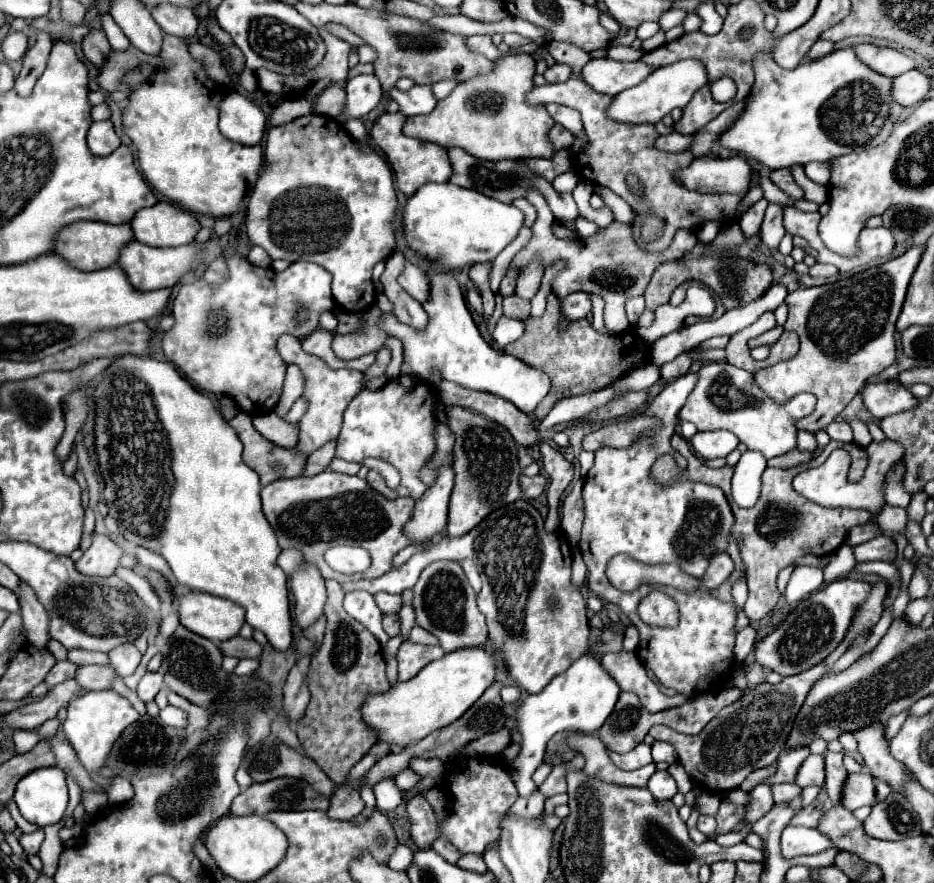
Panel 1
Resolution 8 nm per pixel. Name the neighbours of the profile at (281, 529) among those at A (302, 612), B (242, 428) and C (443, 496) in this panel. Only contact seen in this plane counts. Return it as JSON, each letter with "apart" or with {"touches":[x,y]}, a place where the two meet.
{"A":{"touches":[317,568]},"B":{"touches":[281,478]},"C":{"touches":[407,521]}}

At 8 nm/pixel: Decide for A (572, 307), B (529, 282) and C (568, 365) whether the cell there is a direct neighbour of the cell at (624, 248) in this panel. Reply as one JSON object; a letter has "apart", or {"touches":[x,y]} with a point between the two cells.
{"A":{"touches":[576,291]},"B":{"touches":[531,260]},"C":{"touches":[556,297]}}

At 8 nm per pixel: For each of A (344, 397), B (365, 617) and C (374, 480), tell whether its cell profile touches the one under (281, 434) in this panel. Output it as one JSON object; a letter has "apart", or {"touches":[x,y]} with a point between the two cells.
{"A":{"touches":[297,435]},"B":"apart","C":"apart"}

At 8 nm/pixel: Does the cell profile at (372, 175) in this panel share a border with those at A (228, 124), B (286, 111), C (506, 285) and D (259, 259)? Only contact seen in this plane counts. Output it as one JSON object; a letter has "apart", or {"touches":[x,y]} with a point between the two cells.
{"A":{"touches":[264,134]},"B":{"touches":[291,120]},"C":"apart","D":{"touches":[264,250]}}

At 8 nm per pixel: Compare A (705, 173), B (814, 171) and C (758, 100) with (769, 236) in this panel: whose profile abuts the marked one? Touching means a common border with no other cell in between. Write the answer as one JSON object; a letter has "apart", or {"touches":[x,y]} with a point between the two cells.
{"A":"apart","B":"apart","C":"apart"}

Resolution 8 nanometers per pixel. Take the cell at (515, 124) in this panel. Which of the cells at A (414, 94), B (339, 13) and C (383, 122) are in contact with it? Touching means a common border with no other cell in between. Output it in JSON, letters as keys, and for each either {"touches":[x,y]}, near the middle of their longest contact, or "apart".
{"A":{"touches":[424,113]},"B":{"touches":[480,74]},"C":{"touches":[420,139]}}

